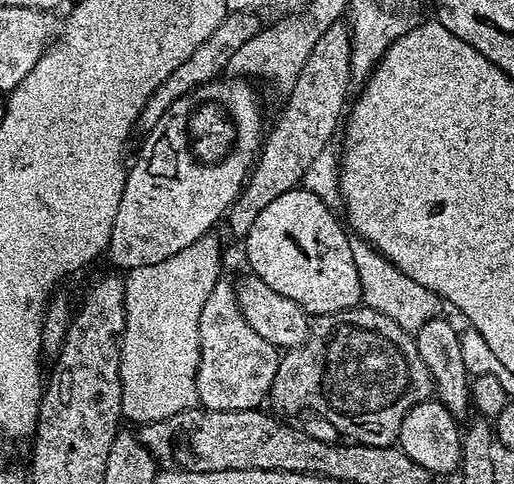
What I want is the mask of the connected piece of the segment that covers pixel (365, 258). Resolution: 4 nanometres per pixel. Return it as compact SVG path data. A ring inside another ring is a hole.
M351 238L352 261L356 261L356 273L360 277L362 290L362 303L371 307L373 311L384 313L384 317L392 317L400 329L417 333L428 321L439 318L443 314L444 304L442 299L432 293L432 289L424 289L417 281L412 281L408 273L400 273L392 261L388 261L379 251L363 239Z

